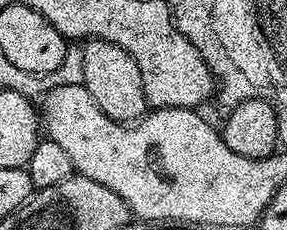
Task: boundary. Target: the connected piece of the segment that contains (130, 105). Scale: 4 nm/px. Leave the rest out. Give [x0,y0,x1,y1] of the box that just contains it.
[80,38,147,124]

